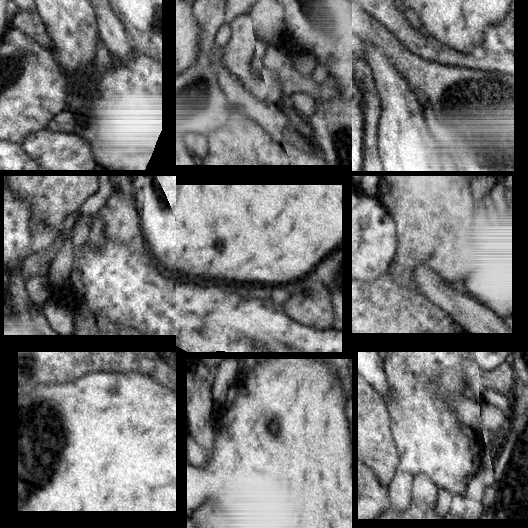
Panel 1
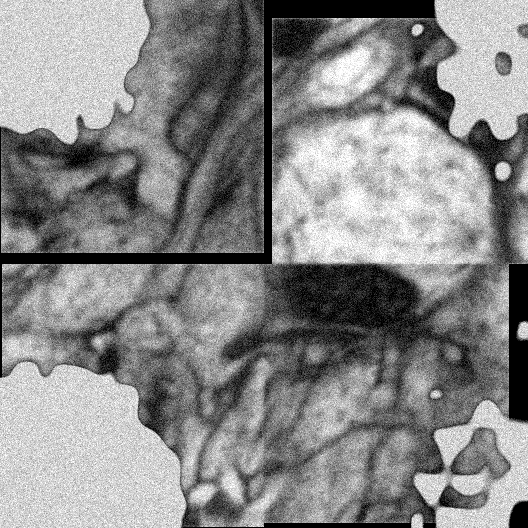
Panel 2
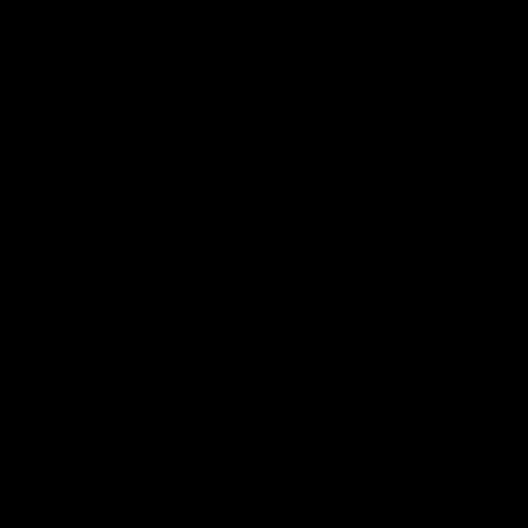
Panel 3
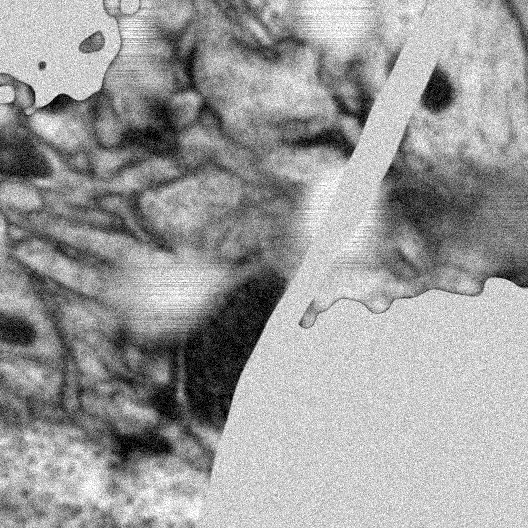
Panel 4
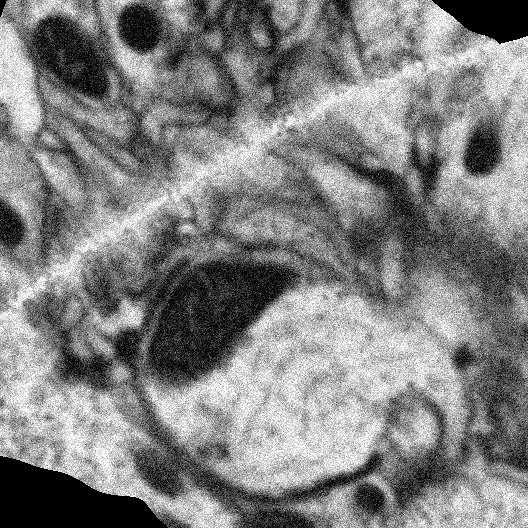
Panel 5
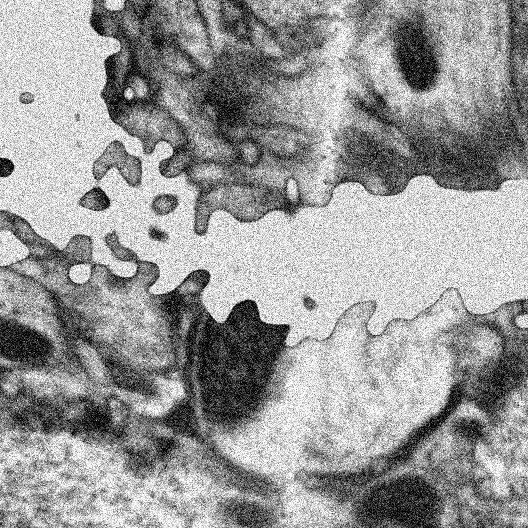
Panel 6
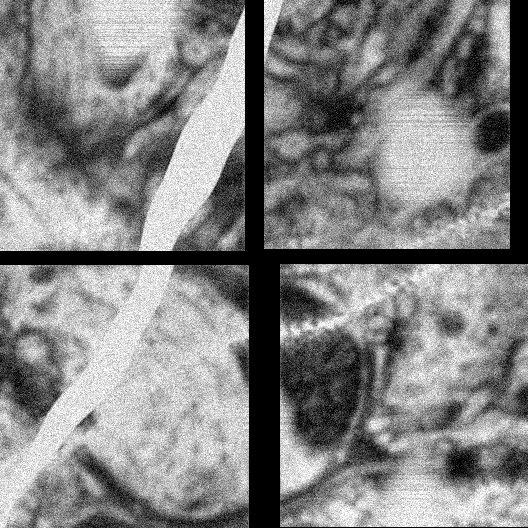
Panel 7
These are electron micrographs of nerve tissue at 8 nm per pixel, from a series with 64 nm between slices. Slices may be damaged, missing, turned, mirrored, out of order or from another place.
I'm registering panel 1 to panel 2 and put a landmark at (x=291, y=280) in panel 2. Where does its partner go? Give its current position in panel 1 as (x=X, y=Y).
(x=49, y=403)

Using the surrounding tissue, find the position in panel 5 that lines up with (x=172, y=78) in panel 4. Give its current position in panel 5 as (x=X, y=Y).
(x=255, y=67)

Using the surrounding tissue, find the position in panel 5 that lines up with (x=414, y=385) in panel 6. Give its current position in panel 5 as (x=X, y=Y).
(x=341, y=435)

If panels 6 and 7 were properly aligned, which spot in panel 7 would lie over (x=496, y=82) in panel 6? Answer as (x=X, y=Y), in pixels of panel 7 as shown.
(x=42, y=74)

